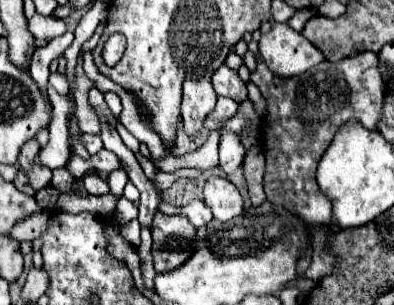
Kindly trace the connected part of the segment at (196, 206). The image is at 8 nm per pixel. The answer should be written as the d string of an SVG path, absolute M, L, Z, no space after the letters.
M190 201L188 205L182 205L182 207L162 203L158 211L162 211L164 215L186 215L194 227L202 227L212 219L212 213L204 201Z

